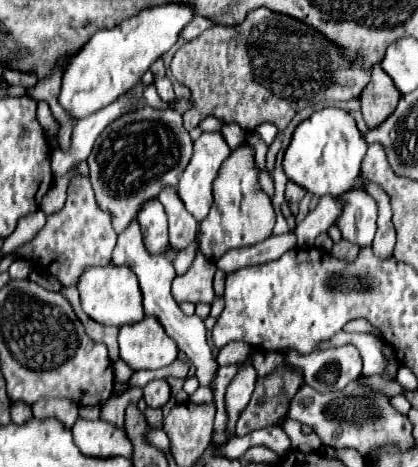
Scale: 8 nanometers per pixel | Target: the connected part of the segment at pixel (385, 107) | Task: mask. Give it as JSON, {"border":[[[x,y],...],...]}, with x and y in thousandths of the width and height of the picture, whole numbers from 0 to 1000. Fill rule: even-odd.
{"border":[[[902,137],[892,146],[888,176],[868,188],[859,214],[864,214],[864,240],[883,274],[902,274],[916,266],[950,231],[955,223],[955,193],[945,188],[940,171],[926,163],[926,154],[911,150]]]}

